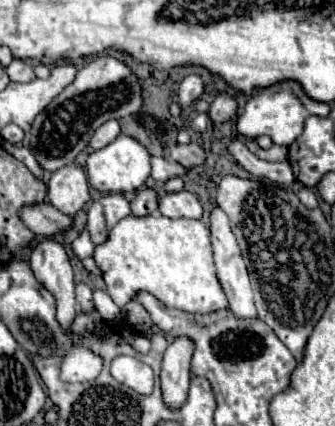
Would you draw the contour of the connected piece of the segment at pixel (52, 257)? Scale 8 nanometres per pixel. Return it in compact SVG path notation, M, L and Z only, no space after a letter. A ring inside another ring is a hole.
M44 238L32 246L30 266L36 278L54 294L58 306L58 322L68 328L72 318L76 316L76 300L74 300L74 276L70 258L60 242L54 238Z

